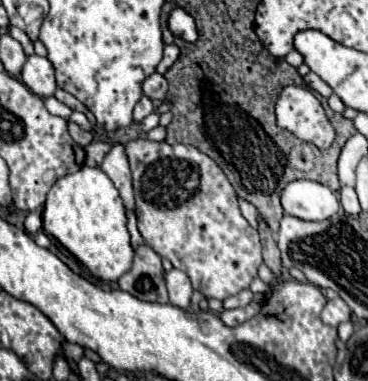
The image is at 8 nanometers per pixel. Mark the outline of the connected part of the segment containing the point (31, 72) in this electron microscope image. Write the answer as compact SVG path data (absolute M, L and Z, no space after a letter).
M29 55L23 71L21 71L21 81L39 97L51 97L57 83L55 83L55 71L49 63L47 57L39 57L39 55Z

